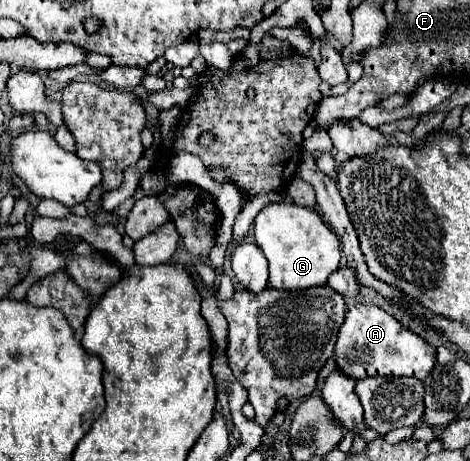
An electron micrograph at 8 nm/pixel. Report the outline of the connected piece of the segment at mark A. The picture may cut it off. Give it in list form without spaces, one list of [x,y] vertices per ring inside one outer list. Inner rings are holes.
[[[360,303],[346,311],[334,353],[336,365],[354,379],[364,379],[370,375],[408,375],[426,379],[436,363],[436,347],[428,345],[424,339],[402,327],[392,315],[372,303]]]

